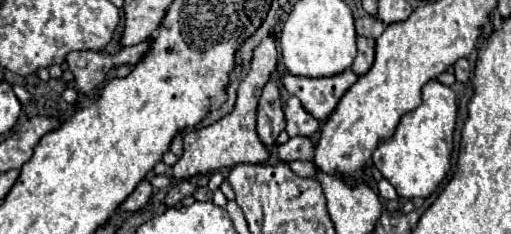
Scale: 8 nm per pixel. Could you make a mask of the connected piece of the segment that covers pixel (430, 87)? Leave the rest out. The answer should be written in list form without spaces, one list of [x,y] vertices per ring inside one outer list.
[[[432,79],[422,87],[422,103],[400,119],[390,139],[376,147],[372,161],[380,173],[396,187],[400,197],[428,197],[446,177],[450,169],[456,113],[456,93],[448,85]]]

